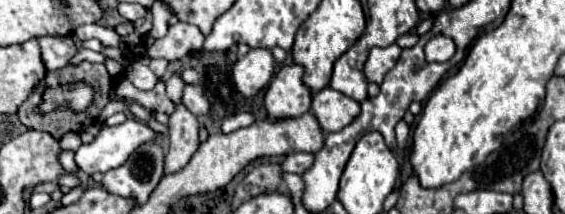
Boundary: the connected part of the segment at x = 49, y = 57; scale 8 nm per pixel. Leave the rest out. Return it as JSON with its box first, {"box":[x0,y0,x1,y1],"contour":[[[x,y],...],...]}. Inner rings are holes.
{"box":[40,34,104,70],"contour":[[[66,34],[66,36],[56,36],[56,38],[40,38],[40,52],[42,52],[42,60],[46,64],[48,70],[58,70],[64,68],[66,64],[70,64],[70,60],[84,48],[88,50],[96,50],[102,52],[104,44],[98,38],[92,40],[78,40],[74,34]]]}

